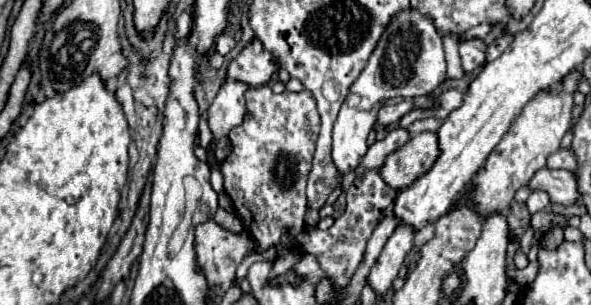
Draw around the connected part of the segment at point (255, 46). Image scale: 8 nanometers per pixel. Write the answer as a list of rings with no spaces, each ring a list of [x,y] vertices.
[[[258,39],[250,43],[242,53],[228,65],[228,79],[238,79],[248,83],[250,87],[268,85],[278,73],[280,63],[268,53]]]

